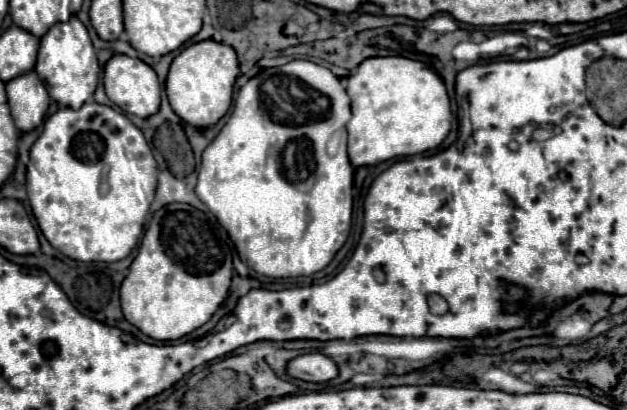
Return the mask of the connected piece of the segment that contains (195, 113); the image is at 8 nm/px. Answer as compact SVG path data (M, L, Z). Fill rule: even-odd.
M213 39L193 43L185 47L171 63L169 75L165 81L165 91L171 103L171 109L193 127L215 125L231 107L233 83L239 75L239 63L233 47L217 43Z

